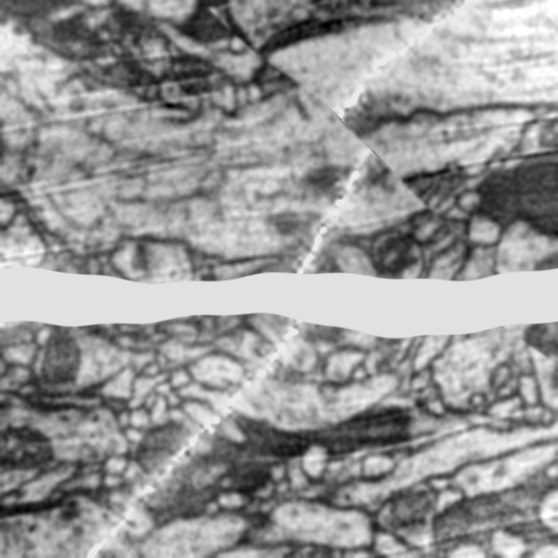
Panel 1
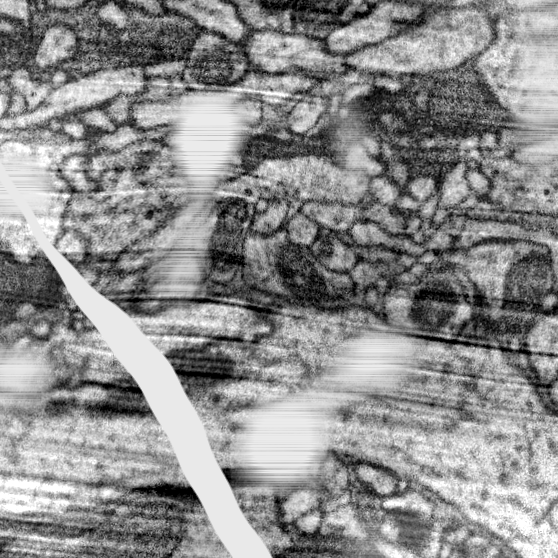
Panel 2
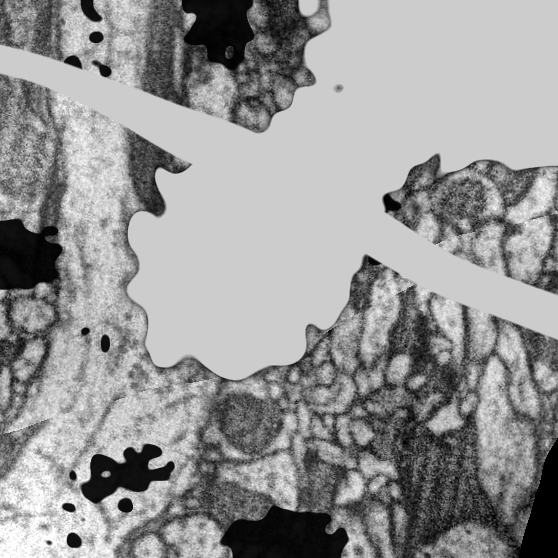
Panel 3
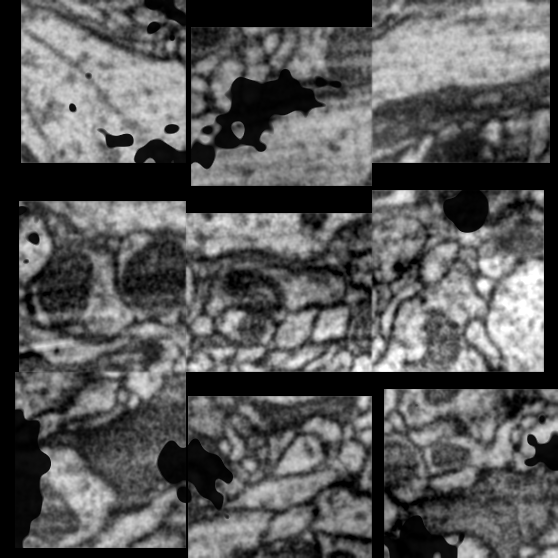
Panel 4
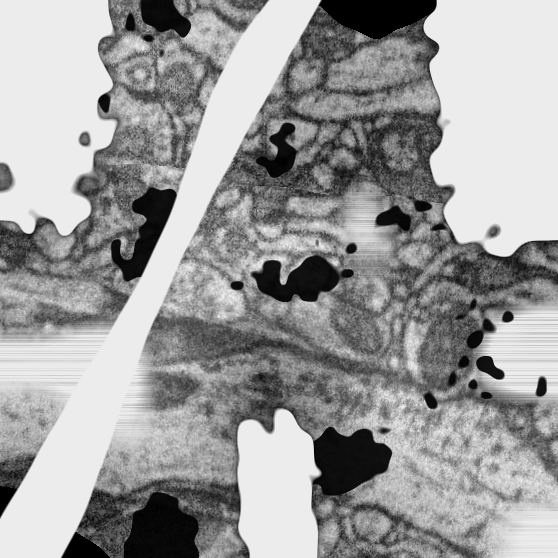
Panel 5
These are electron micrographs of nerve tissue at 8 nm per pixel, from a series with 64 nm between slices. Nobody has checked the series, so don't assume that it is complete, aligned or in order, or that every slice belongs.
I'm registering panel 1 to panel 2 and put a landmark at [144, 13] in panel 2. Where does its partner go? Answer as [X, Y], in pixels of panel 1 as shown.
[480, 549]

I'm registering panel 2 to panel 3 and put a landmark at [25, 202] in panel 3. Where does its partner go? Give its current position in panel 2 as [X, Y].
[193, 522]

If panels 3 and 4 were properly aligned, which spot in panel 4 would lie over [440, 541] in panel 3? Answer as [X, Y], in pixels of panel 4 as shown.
[94, 470]

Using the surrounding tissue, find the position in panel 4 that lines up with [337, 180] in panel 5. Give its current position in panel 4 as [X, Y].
[249, 421]

